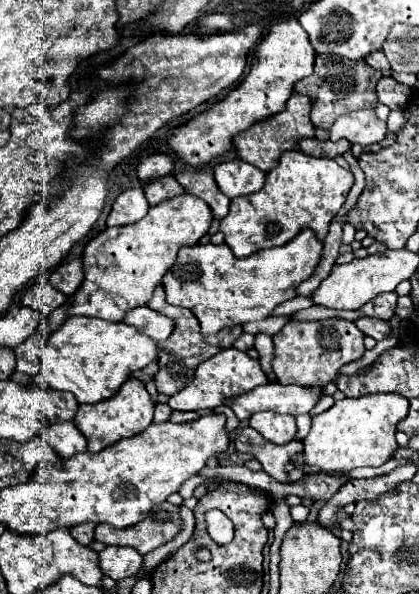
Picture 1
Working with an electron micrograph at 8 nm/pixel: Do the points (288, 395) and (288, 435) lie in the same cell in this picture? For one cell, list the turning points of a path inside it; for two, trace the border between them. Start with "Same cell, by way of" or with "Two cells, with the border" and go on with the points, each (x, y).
Two cells, with the border (247, 423), (249, 421), (249, 418), (251, 418), (253, 414), (264, 411), (273, 411), (279, 414), (293, 415), (296, 417)

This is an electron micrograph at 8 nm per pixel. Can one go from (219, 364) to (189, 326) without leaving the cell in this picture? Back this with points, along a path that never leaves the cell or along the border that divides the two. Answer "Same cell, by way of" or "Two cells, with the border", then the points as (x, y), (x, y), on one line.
Two cells, with the border (170, 397), (183, 390), (185, 386), (188, 386), (194, 380), (195, 370), (205, 360), (209, 360), (216, 353), (221, 352), (223, 348), (233, 346)

